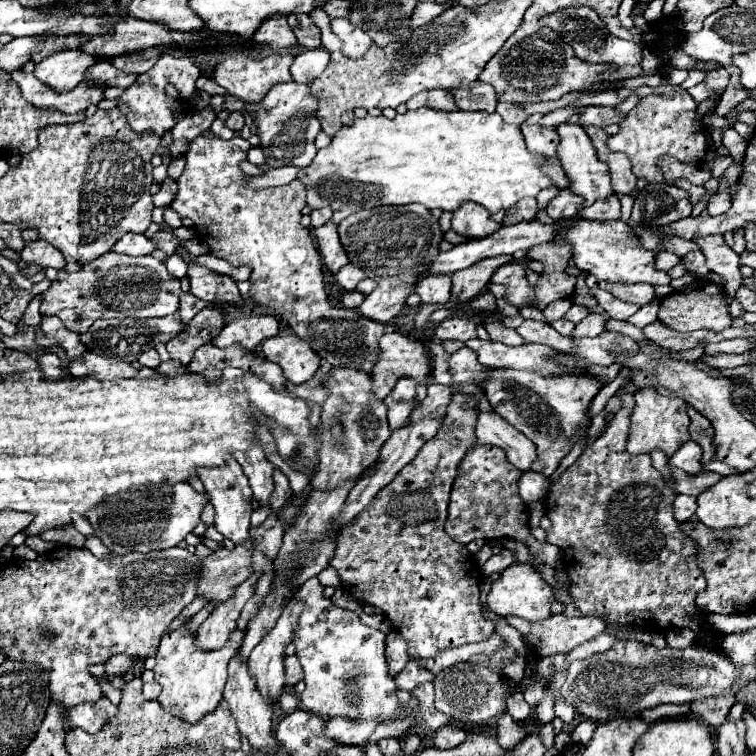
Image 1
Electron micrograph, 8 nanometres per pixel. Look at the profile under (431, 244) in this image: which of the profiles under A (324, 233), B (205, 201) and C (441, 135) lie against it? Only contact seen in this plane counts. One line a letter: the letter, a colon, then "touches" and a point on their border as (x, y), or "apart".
A: touches (342, 243)
B: touches (369, 318)
C: touches (384, 205)

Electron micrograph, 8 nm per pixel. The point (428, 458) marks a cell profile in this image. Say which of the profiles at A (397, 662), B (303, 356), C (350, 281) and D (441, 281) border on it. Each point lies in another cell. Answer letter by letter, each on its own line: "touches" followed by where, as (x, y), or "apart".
A: touches (405, 643)
B: apart
C: apart
D: apart

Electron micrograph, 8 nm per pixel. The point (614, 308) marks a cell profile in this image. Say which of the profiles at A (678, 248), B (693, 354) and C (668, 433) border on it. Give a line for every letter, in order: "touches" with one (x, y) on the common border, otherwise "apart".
A: apart
B: apart
C: apart

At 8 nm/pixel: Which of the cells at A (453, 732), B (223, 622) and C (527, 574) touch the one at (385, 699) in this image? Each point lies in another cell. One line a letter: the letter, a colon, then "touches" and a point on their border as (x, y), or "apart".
A: apart
B: apart
C: apart

